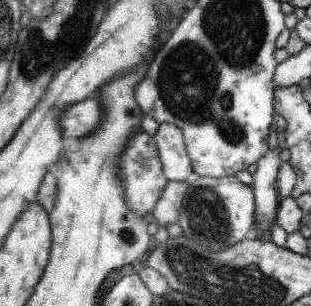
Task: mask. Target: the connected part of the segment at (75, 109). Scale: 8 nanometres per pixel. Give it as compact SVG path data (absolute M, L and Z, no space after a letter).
M99 97L91 98L87 101L80 101L67 107L63 111L63 117L59 119L59 125L63 129L64 137L85 137L87 133L91 133L99 123L101 123L101 99Z

